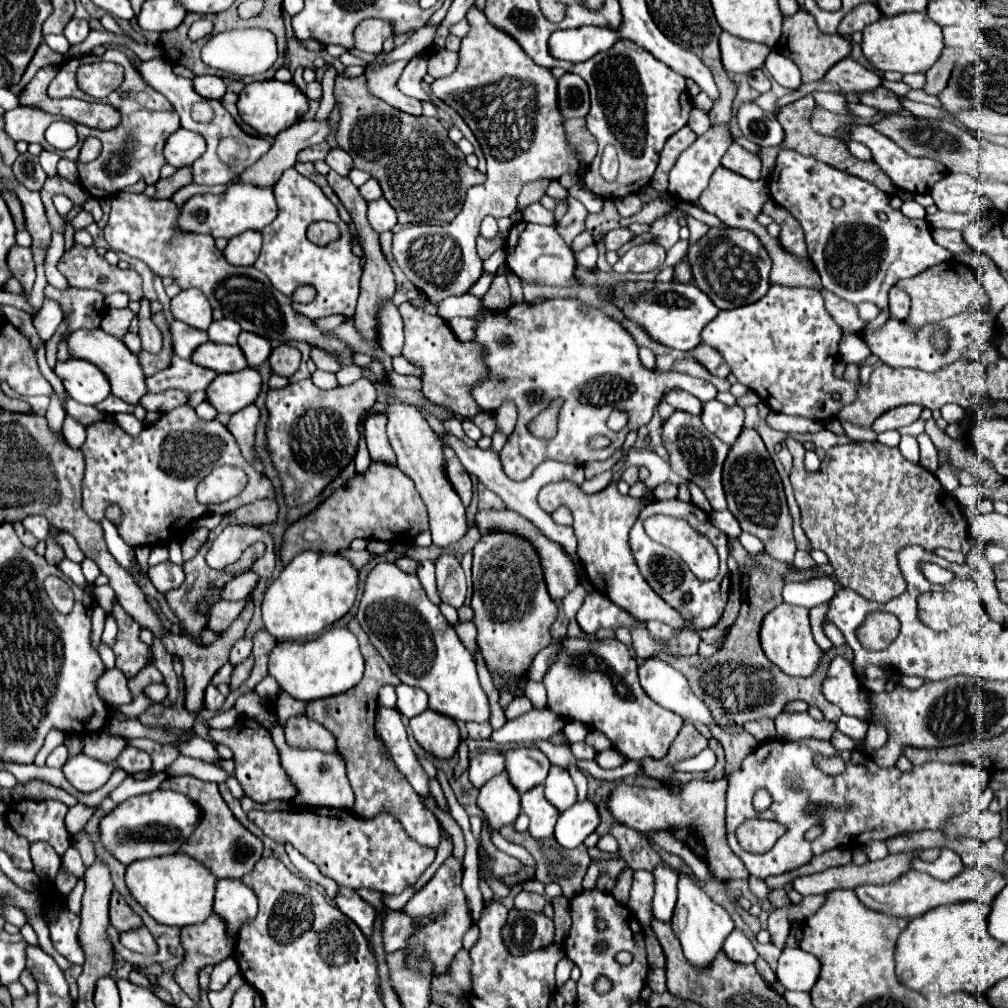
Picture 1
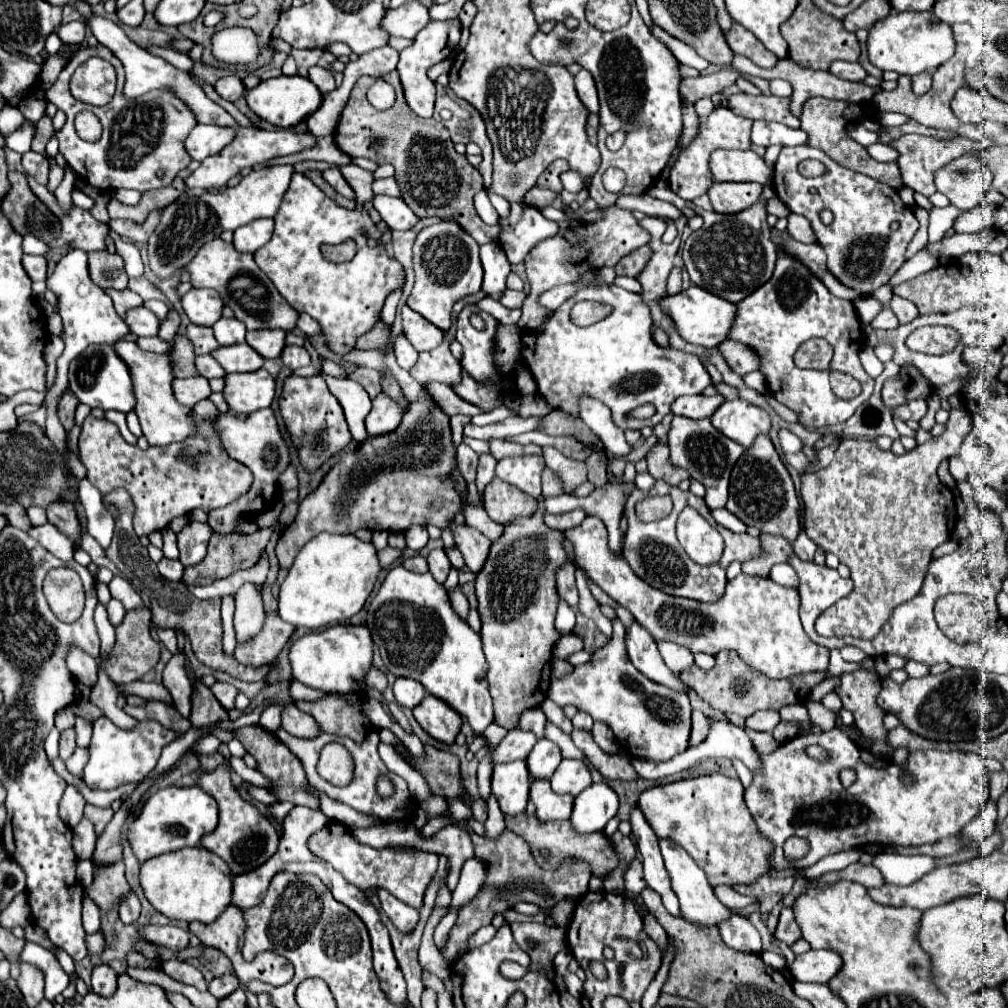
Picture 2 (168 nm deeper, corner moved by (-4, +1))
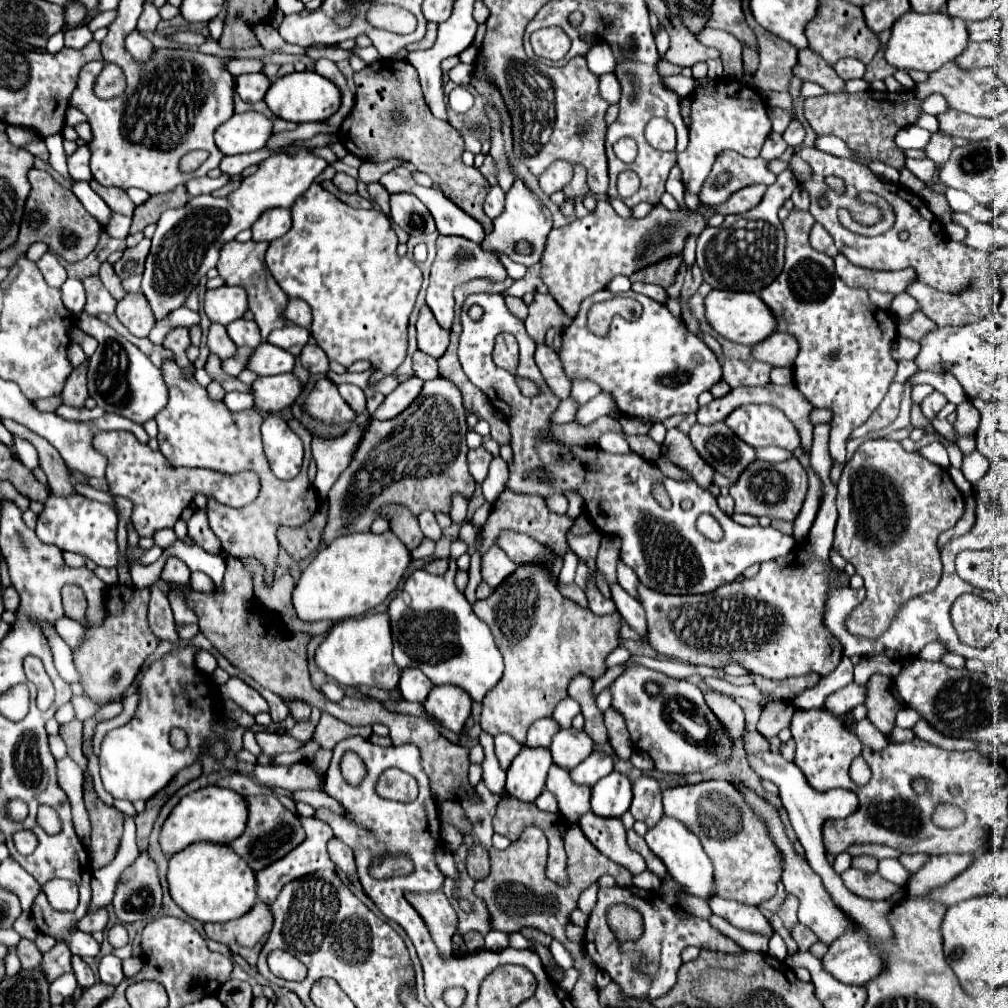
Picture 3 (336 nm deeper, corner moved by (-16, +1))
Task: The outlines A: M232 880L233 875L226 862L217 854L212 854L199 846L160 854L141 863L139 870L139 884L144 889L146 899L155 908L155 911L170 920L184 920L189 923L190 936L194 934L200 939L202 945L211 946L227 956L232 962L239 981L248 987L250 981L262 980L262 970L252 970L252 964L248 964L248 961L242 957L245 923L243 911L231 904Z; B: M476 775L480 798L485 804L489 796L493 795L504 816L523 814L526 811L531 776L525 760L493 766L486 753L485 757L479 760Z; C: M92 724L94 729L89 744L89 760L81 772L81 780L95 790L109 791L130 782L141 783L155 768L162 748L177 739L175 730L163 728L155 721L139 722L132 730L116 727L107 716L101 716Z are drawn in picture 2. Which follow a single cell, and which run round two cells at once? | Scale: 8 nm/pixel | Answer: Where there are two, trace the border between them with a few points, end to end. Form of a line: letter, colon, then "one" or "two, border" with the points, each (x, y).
A: two, border (230, 904), (211, 922), (197, 920), (188, 922)
B: two, border (493, 766), (490, 775), (491, 794)
C: one

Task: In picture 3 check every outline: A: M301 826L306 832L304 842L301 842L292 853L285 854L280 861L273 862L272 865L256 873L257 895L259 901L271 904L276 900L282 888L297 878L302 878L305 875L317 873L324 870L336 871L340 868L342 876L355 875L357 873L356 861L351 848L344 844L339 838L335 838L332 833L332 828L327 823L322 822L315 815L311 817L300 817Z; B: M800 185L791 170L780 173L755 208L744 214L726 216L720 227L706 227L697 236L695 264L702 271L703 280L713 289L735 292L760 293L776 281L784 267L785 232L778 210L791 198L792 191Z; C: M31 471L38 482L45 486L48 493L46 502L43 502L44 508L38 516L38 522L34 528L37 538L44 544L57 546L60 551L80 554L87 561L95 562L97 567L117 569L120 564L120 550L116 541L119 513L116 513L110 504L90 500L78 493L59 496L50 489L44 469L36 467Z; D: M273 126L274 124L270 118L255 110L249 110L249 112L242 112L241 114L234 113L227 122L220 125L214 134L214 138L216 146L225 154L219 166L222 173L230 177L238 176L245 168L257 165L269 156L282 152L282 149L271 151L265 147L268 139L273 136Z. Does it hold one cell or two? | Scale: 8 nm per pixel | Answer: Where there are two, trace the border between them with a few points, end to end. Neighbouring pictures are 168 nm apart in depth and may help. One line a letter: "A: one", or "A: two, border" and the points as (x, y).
A: two, border (333, 836), (326, 843), (326, 850), (329, 859), (337, 867)
B: one
C: one
D: two, border (264, 147), (254, 151), (225, 155)

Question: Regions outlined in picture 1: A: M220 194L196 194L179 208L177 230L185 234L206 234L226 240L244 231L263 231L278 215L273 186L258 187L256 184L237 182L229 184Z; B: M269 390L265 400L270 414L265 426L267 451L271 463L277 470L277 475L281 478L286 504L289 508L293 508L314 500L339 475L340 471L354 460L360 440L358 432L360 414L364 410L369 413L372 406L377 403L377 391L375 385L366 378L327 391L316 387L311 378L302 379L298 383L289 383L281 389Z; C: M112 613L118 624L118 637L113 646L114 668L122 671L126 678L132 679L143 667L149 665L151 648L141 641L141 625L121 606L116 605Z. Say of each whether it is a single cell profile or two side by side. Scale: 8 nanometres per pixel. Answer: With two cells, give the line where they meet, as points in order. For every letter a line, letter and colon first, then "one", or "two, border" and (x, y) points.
A: one
B: one
C: one

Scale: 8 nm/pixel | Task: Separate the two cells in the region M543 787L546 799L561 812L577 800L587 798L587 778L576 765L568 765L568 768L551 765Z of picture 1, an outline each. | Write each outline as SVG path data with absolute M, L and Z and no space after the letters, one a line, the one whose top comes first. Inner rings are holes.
M551 765L543 787L546 799L556 807L557 811L564 812L577 801L576 784L567 768Z
M568 765L568 773L576 784L577 800L587 798L587 778L585 772L580 770L576 765Z

